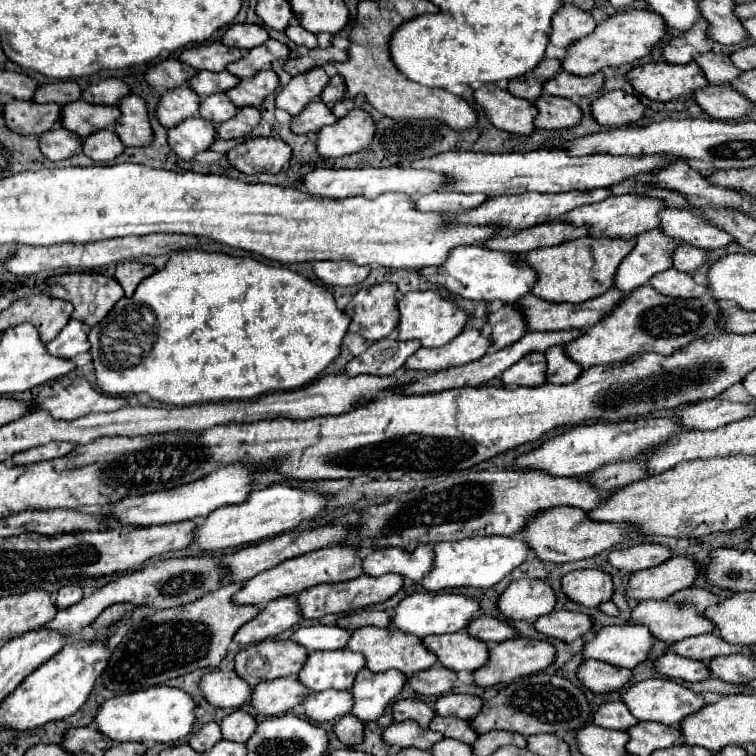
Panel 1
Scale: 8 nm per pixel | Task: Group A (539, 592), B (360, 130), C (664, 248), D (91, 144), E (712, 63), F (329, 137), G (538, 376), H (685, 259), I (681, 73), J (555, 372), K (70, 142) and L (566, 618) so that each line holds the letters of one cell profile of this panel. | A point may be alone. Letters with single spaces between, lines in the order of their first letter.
A
B F
C
D
E
G
H
I
J
K
L

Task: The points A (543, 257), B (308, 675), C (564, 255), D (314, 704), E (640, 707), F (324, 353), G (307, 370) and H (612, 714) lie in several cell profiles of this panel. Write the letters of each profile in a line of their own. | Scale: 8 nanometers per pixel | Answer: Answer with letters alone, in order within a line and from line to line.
A C
B
D
E
F G
H

